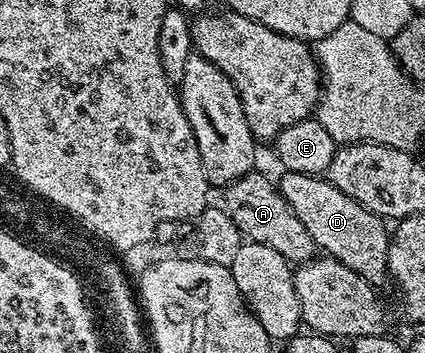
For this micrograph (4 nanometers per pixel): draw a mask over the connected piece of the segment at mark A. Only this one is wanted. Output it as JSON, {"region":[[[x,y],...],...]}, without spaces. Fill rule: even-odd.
{"region":[[[260,170],[248,172],[227,185],[223,192],[222,207],[234,222],[234,226],[238,226],[245,241],[270,246],[270,250],[278,250],[278,254],[289,258],[312,258],[317,255],[316,243],[312,241],[310,234],[306,234],[306,226],[298,218],[298,214],[290,210],[279,187],[273,181],[271,184]]]}

